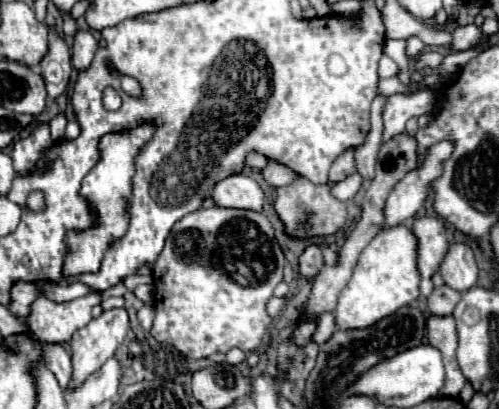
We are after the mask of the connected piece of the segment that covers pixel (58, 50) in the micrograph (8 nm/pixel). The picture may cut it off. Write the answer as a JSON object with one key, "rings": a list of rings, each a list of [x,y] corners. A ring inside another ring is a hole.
{"rings":[[[49,32],[49,52],[39,64],[41,76],[45,78],[49,100],[53,102],[57,96],[61,96],[69,84],[71,78],[71,50],[65,44],[63,38],[59,38],[55,32]]]}

